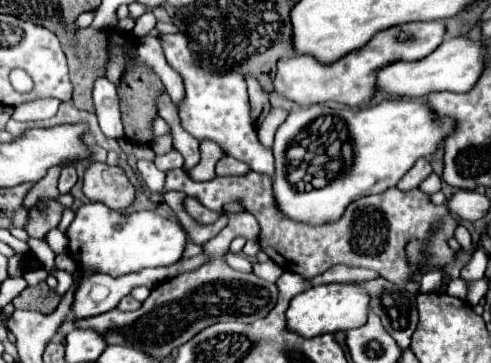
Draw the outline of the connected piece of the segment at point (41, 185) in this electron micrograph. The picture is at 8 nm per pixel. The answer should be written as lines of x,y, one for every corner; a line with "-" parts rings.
65,166
52,167
46,176
38,181
25,196
22,205
29,210
41,198
56,198
60,195
58,179
62,168

